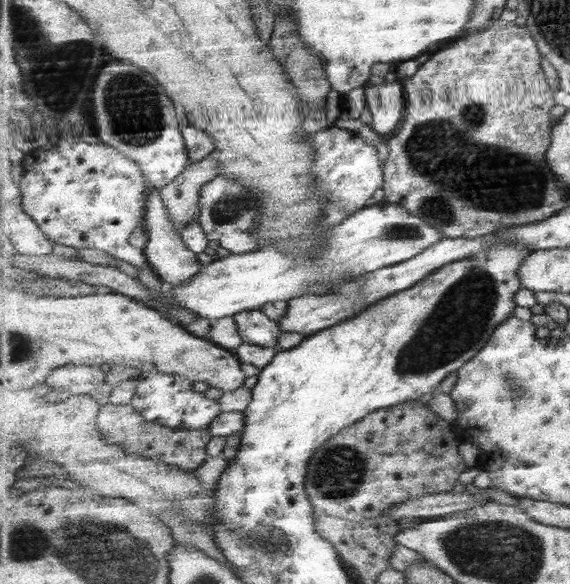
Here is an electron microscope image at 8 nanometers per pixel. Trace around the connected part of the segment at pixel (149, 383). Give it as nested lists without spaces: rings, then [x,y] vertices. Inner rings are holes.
[[[151,372],[139,378],[138,392],[131,406],[148,422],[178,430],[208,429],[212,420],[222,413],[217,400],[204,396],[204,392],[194,390],[193,380],[177,374]]]

